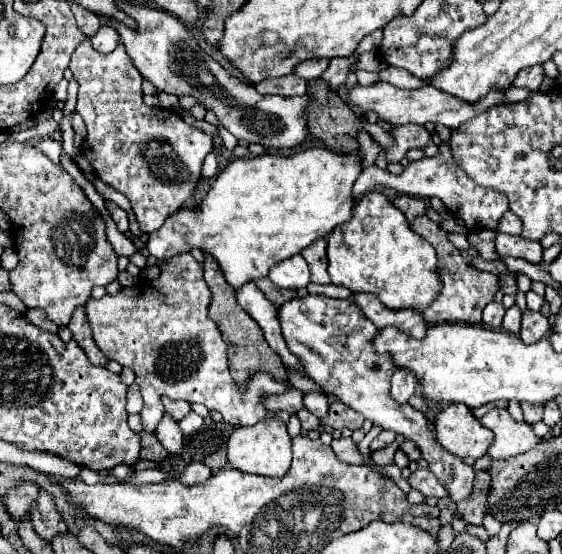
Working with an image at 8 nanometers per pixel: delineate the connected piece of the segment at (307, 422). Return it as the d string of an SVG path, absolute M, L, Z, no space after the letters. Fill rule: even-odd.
M300 409L298 419L302 421L302 429L306 429L306 431L310 431L310 429L318 429L318 425L320 425L320 419L314 417L312 413L308 413L308 409Z

